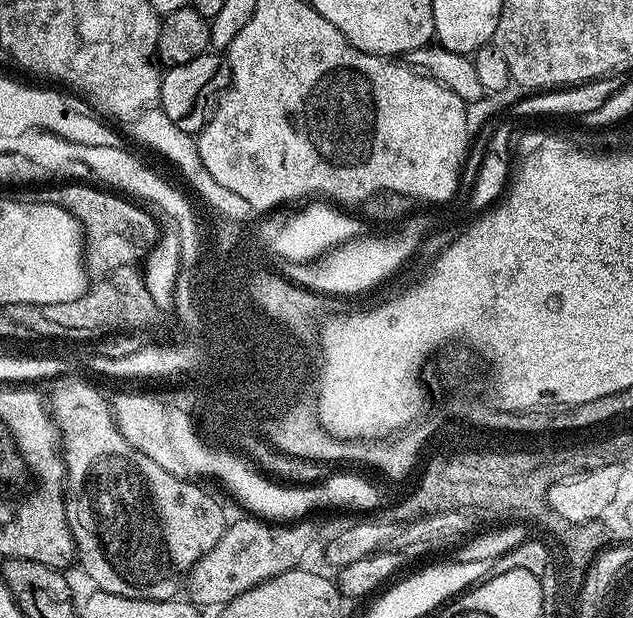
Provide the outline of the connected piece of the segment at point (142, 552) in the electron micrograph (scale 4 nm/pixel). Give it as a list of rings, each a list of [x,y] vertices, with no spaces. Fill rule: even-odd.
[[[63,378],[55,385],[57,386],[51,392],[51,400],[49,396],[49,411],[55,423],[58,424],[61,433],[61,451],[65,469],[65,495],[67,497],[67,521],[69,522],[69,530],[73,534],[77,564],[83,567],[84,574],[95,583],[94,587],[98,591],[117,594],[121,598],[137,598],[138,600],[176,599],[181,592],[181,581],[190,572],[193,565],[202,556],[209,554],[209,550],[213,550],[213,546],[217,546],[217,542],[223,537],[223,531],[229,526],[229,516],[223,513],[222,506],[205,489],[191,484],[195,482],[192,482],[190,479],[175,477],[168,470],[165,470],[164,467],[157,466],[157,463],[153,462],[148,455],[131,446],[122,437],[121,430],[115,424],[115,413],[112,405],[103,397],[103,393],[99,388],[94,388],[94,383],[79,380],[76,383],[70,383]]]

